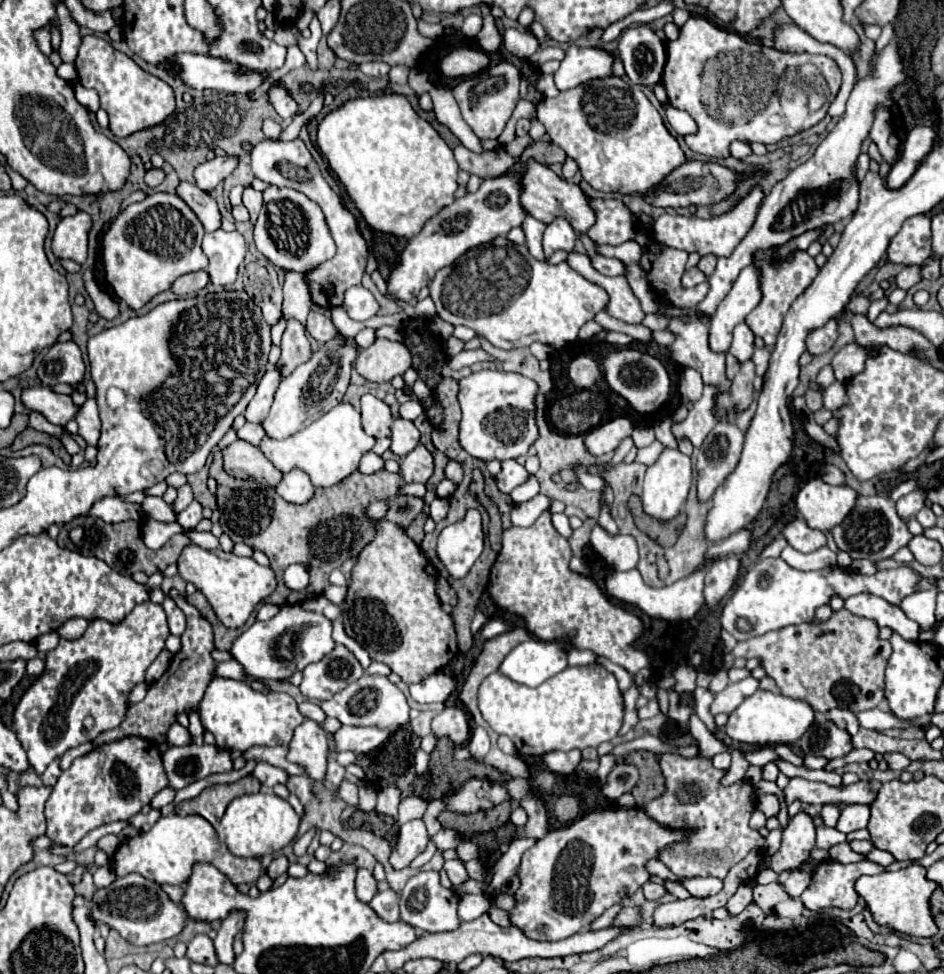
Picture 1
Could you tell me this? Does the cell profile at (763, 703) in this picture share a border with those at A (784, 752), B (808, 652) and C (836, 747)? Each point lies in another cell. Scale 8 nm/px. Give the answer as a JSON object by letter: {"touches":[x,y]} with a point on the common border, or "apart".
{"A":{"touches":[781,743]},"B":{"touches":[798,700]},"C":{"touches":[807,728]}}

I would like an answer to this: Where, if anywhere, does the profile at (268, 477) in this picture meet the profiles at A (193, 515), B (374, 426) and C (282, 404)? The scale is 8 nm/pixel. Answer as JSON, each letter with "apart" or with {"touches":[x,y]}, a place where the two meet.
{"A":"apart","B":"apart","C":"apart"}

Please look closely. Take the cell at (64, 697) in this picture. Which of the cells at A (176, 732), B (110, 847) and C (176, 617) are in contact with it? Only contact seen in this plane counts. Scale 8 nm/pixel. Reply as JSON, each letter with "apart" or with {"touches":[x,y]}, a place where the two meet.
{"A":"apart","B":"apart","C":{"touches":[166,618]}}

